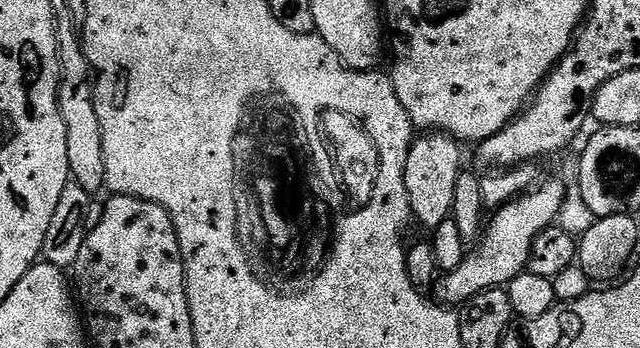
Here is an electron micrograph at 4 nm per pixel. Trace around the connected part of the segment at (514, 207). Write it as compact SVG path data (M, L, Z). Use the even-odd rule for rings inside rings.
M558 179L541 183L517 199L503 204L493 214L495 217L491 225L489 222L484 243L475 251L473 248L458 268L441 276L437 298L443 304L461 305L484 289L505 288L517 275L527 270L534 240L542 230L557 220L560 205L564 203L568 190L567 184L562 184Z

